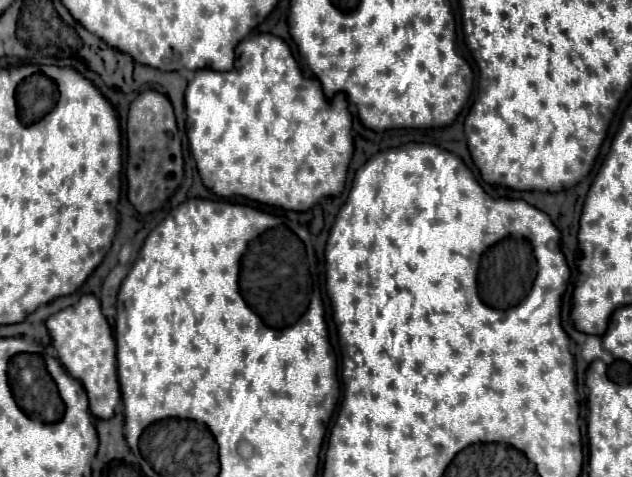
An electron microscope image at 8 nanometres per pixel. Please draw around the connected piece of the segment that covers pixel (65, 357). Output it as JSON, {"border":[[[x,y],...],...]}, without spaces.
{"border":[[[83,295],[75,305],[51,315],[47,319],[47,331],[61,365],[73,379],[83,383],[89,397],[91,415],[97,419],[113,417],[121,397],[115,369],[115,341],[111,335],[111,327],[101,313],[99,299],[95,295]]]}

